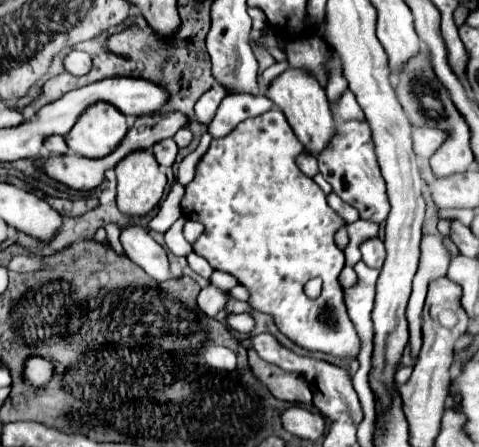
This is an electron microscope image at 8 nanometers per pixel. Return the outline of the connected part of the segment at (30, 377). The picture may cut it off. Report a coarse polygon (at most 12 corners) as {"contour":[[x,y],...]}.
{"contour":[[29,357],[23,375],[31,387],[43,387],[53,377],[53,363]]}

